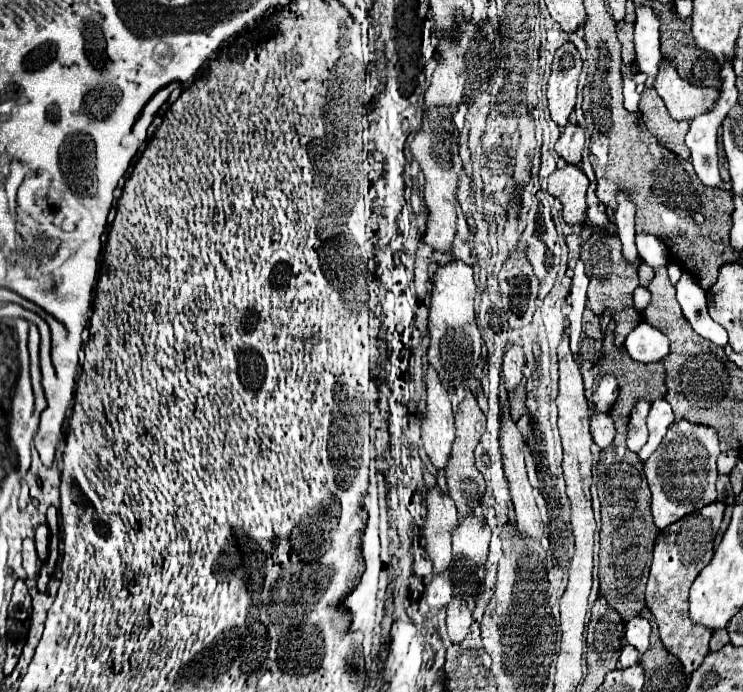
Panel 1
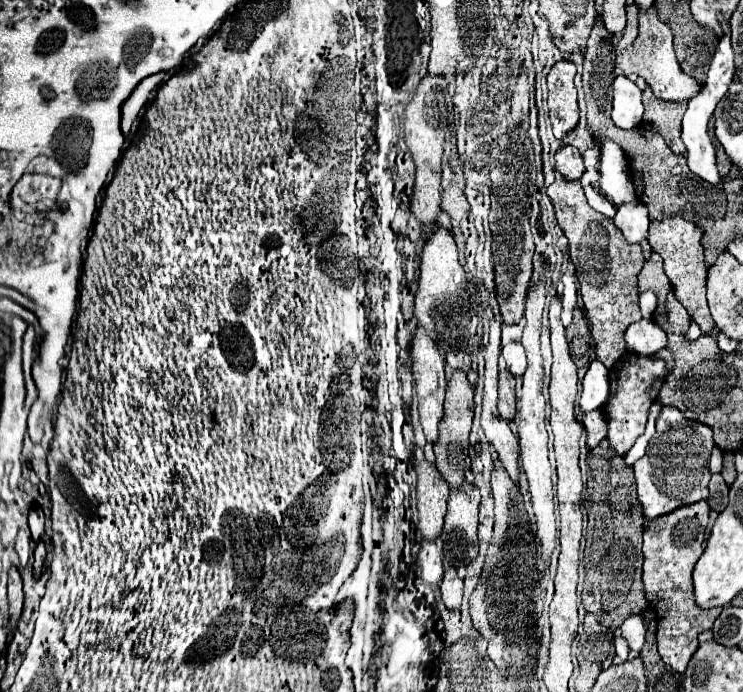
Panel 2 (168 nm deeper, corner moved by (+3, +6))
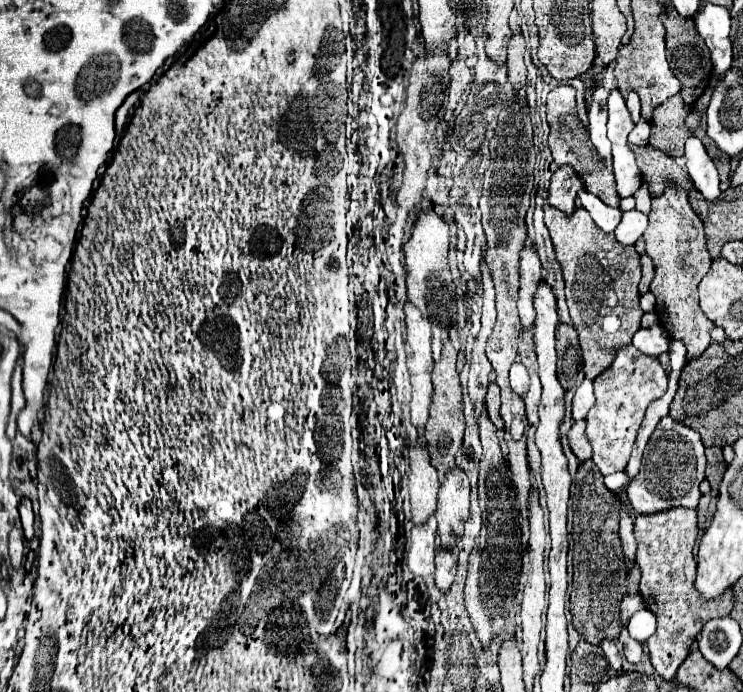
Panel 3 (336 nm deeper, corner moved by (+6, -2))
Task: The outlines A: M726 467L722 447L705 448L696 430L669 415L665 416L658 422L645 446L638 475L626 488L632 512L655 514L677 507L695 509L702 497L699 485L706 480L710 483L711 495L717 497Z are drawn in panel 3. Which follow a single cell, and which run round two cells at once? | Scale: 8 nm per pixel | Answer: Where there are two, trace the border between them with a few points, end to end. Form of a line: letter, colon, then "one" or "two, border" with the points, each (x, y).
A: two, border (705, 448), (706, 464), (705, 479)

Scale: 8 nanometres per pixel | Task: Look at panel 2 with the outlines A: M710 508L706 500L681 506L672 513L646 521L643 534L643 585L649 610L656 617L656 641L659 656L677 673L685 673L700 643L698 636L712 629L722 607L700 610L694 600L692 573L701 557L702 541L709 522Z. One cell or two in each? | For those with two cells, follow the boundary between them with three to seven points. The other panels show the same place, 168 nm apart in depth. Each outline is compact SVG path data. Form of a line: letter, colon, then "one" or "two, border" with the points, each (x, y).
A: one

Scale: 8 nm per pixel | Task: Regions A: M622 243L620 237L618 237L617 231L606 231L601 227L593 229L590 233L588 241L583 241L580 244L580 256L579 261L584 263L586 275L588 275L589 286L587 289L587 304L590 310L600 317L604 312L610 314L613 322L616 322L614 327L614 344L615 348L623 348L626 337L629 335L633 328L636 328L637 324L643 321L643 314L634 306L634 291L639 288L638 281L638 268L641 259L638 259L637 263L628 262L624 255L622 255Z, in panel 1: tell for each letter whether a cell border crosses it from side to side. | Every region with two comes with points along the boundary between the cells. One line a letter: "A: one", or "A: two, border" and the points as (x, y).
A: one

